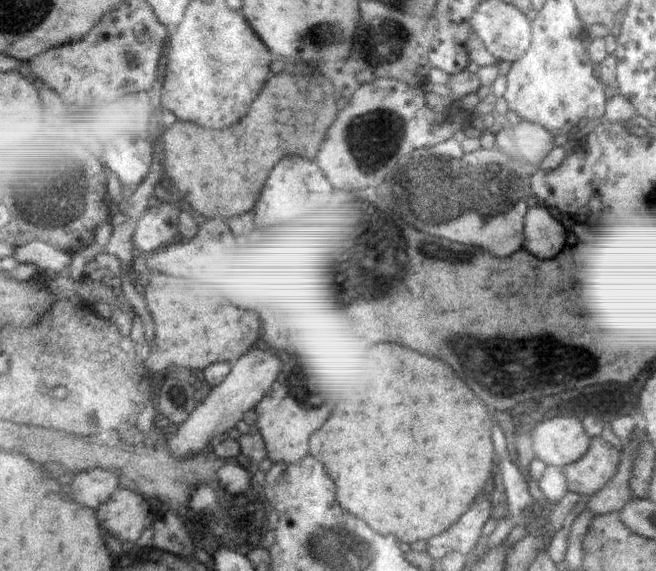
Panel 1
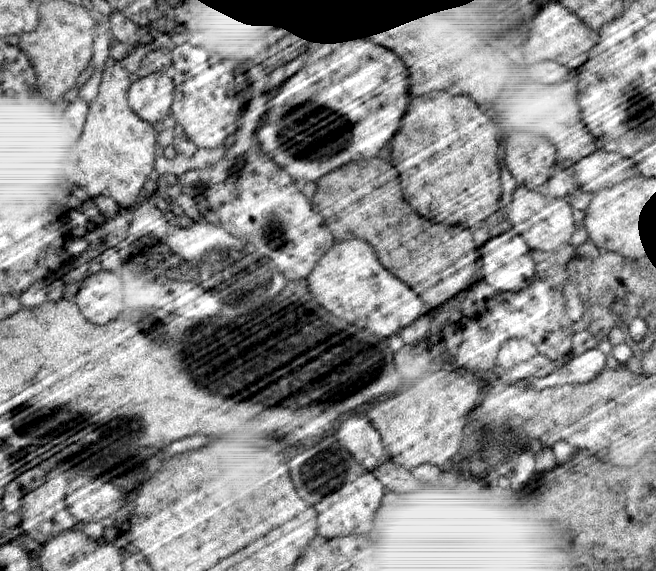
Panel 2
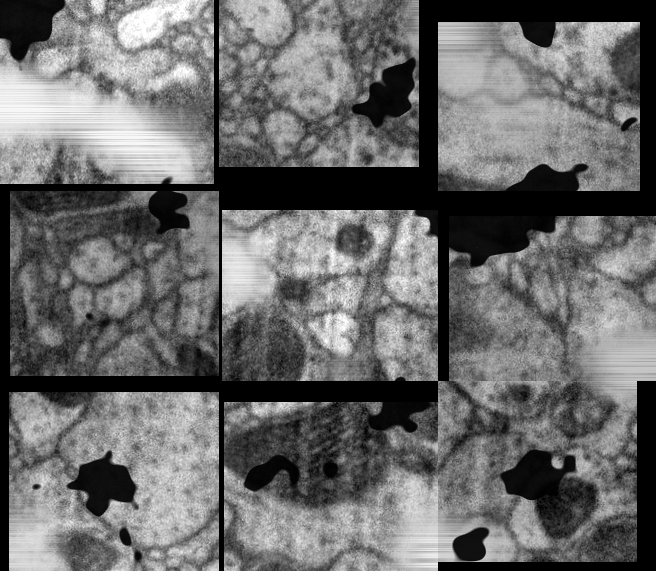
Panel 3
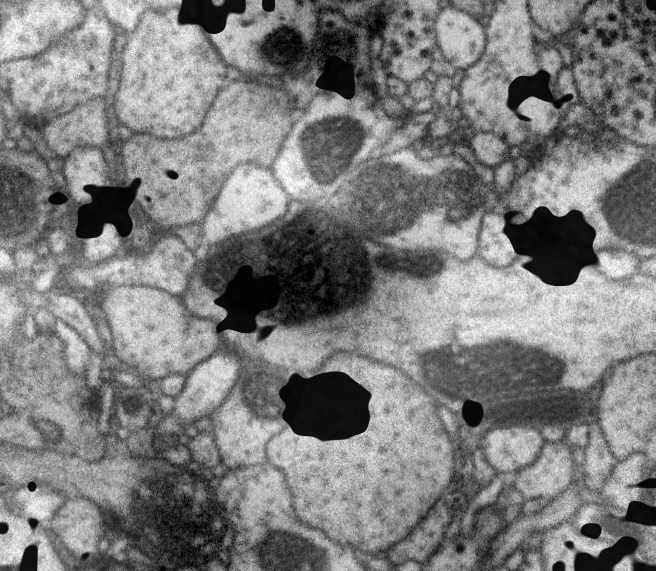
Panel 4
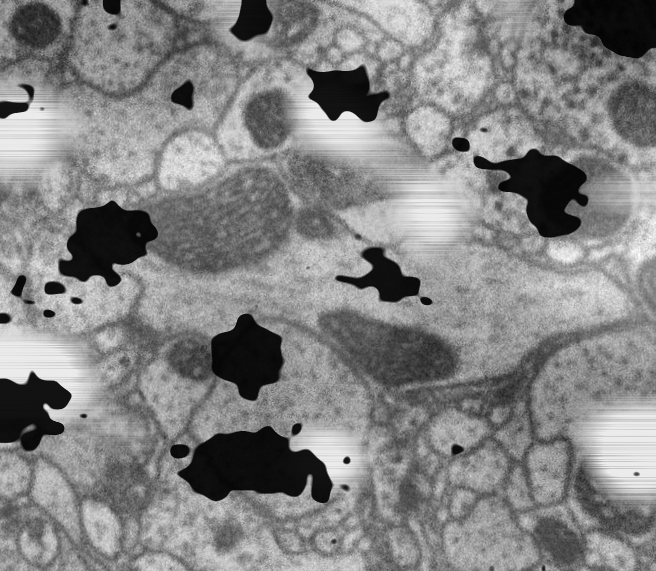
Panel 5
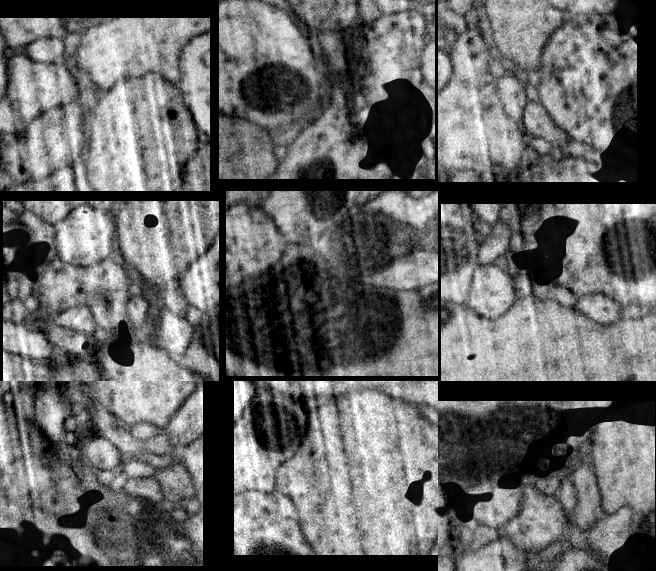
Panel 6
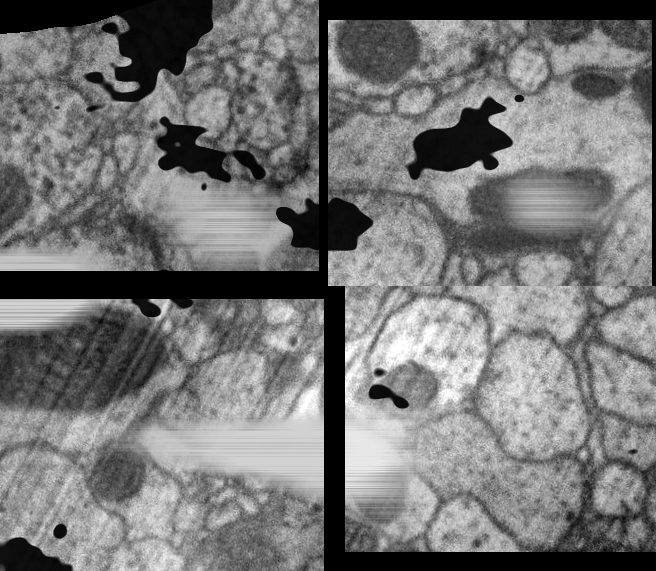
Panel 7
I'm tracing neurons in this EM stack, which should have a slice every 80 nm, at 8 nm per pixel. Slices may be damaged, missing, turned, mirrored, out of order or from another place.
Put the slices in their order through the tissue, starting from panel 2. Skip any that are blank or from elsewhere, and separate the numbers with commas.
2, 6, 7, 4, 1, 3, 5

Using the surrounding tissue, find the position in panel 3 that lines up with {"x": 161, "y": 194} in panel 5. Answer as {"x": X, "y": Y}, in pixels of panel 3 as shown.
{"x": 256, "y": 419}

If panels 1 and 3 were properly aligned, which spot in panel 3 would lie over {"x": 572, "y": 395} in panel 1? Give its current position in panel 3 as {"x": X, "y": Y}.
{"x": 106, "y": 216}

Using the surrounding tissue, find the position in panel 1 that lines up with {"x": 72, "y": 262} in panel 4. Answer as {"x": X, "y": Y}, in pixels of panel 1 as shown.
{"x": 115, "y": 251}

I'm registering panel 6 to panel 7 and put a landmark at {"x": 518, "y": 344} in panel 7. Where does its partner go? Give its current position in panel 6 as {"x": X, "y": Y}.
{"x": 149, "y": 85}

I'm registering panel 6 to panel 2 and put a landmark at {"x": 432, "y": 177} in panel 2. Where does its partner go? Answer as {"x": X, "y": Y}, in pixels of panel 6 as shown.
{"x": 154, "y": 160}

